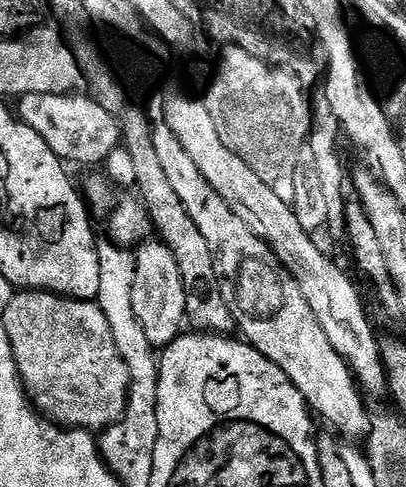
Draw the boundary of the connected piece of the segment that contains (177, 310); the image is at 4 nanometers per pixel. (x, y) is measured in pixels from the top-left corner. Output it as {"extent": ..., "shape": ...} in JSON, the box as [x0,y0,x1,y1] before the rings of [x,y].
{"extent":[133,239,186,350],"shape":[[[148,239],[136,249],[135,255],[133,312],[151,346],[163,350],[182,335],[186,323],[186,298],[181,272],[173,252],[161,240]]]}

